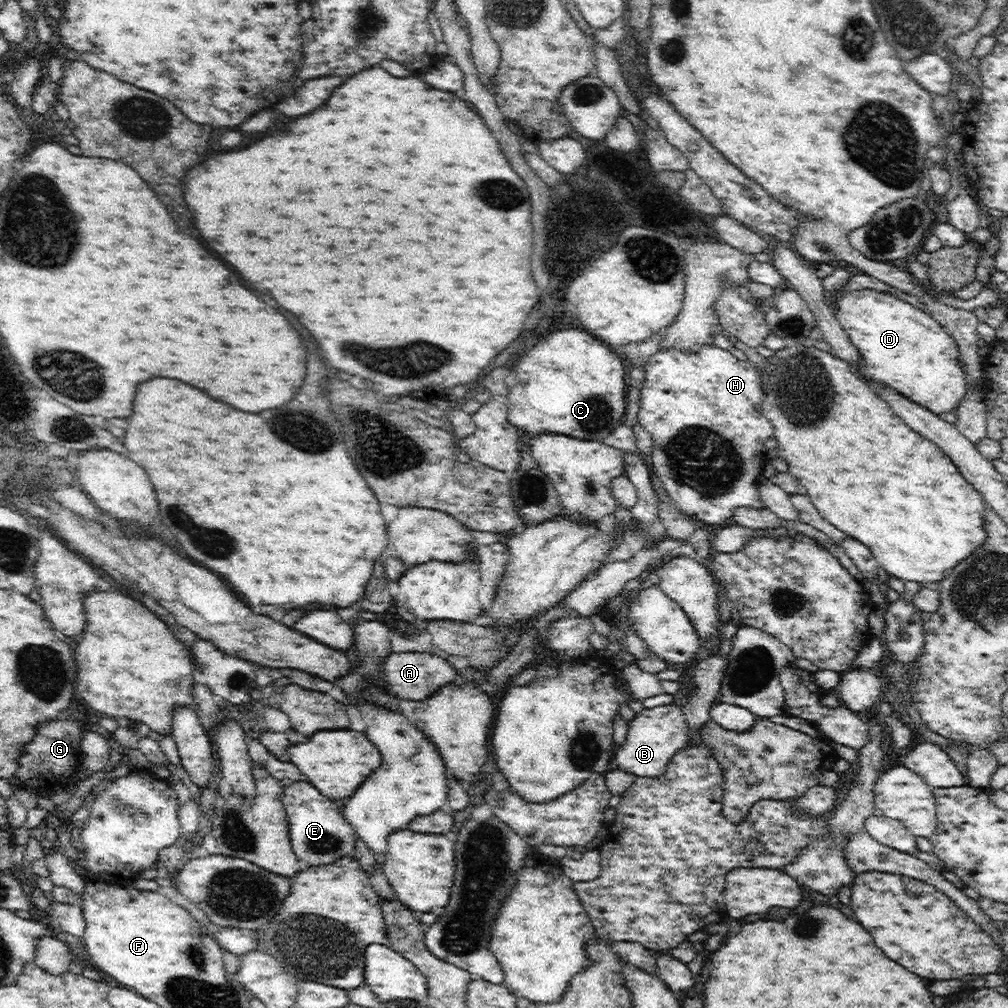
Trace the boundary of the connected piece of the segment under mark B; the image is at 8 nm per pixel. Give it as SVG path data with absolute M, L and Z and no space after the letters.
M672 703L654 708L643 708L635 714L633 721L629 724L625 743L614 752L614 760L622 771L630 772L637 777L656 778L666 772L672 756L694 741L680 706Z

